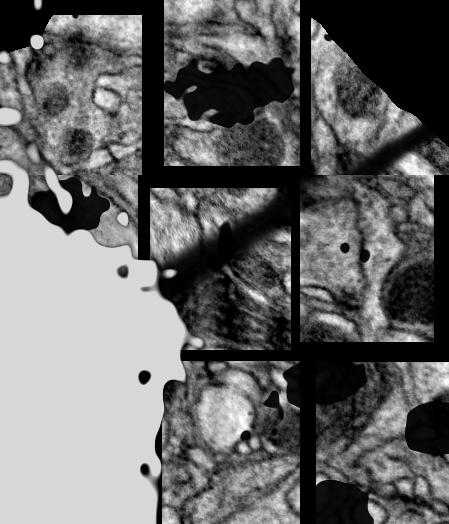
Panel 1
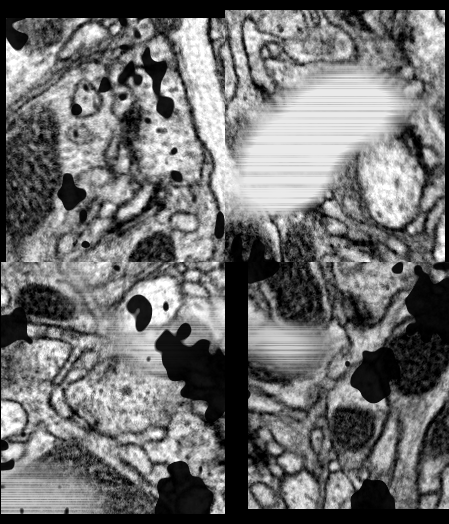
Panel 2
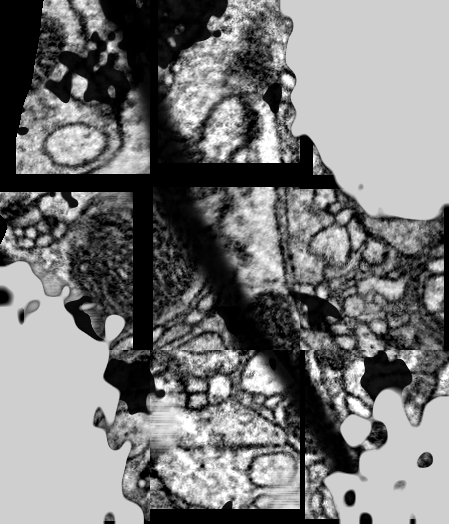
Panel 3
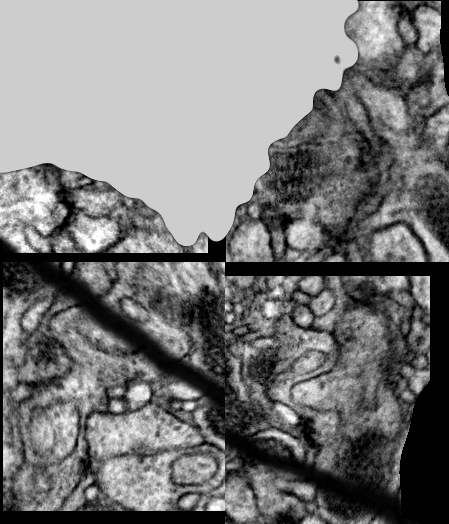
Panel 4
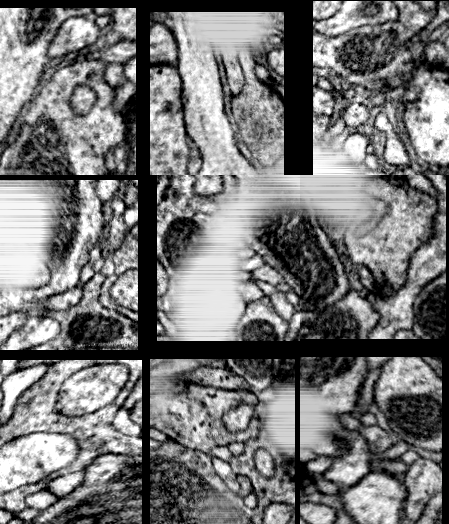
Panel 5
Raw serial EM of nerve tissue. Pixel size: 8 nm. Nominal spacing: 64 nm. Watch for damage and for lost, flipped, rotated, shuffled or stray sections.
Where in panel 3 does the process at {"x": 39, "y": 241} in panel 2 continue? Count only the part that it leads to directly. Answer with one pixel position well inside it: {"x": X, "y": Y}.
{"x": 125, "y": 269}

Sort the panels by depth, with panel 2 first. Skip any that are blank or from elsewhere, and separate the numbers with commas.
2, 5, 1, 3, 4

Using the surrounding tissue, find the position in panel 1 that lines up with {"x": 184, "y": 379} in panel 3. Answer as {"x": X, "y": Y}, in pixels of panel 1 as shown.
{"x": 173, "y": 475}

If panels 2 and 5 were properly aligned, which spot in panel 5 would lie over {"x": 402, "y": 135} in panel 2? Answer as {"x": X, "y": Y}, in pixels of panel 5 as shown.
{"x": 448, "y": 77}

